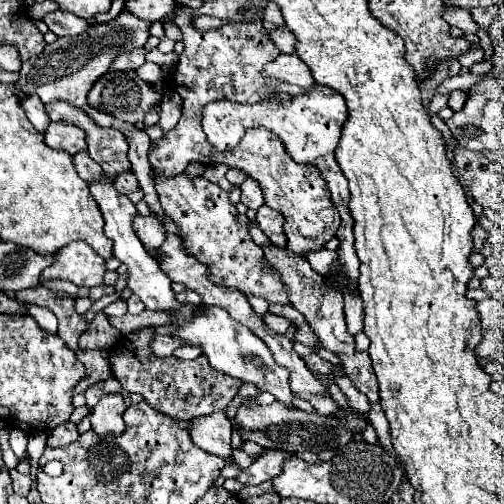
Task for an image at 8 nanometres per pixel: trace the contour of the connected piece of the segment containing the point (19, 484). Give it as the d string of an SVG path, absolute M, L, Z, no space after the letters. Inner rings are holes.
M10 470L10 476L12 476L12 482L14 482L14 492L20 494L20 496L28 496L32 478L28 474L18 474L16 470Z

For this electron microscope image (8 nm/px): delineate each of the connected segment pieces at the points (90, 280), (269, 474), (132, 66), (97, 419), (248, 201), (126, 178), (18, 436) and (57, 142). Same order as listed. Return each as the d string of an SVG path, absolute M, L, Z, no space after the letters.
M70 242L56 252L56 262L42 272L42 280L62 278L76 286L102 286L106 274L106 262L102 256L94 254L86 242Z
M264 450L262 456L258 456L252 462L250 468L242 470L242 474L238 476L238 482L256 486L256 484L260 484L264 480L272 480L282 472L282 462L286 462L286 458L290 458L290 452Z
M136 48L132 52L126 52L126 54L122 54L120 58L114 60L114 64L110 66L110 70L116 70L116 72L136 70L136 68L140 68L144 64L144 54L146 54L144 48Z
M106 394L94 408L92 408L92 430L96 434L122 434L124 422L122 414L126 410L122 394Z
M246 178L246 180L244 180L240 202L242 202L246 208L252 208L252 210L258 210L258 208L264 204L262 190L260 190L260 186L258 186L256 180L252 180L252 178Z
M122 172L122 174L118 174L118 178L116 178L116 190L122 192L124 196L128 196L134 204L144 198L144 192L142 192L142 188L140 188L134 172Z
M14 428L12 434L10 434L10 444L12 444L12 450L16 452L16 456L20 458L24 452L26 452L26 444L28 444L28 436L22 434L22 430Z
M50 122L50 126L44 132L44 142L50 148L62 148L68 154L76 154L80 150L86 150L84 132L68 122Z

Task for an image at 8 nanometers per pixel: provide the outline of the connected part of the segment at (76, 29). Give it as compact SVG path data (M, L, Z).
M66 10L48 12L42 20L56 36L76 36L88 28L88 20L82 20L76 14L66 14Z

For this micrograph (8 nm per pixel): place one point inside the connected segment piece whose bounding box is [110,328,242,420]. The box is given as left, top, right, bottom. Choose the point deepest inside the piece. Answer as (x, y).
(184, 389)

